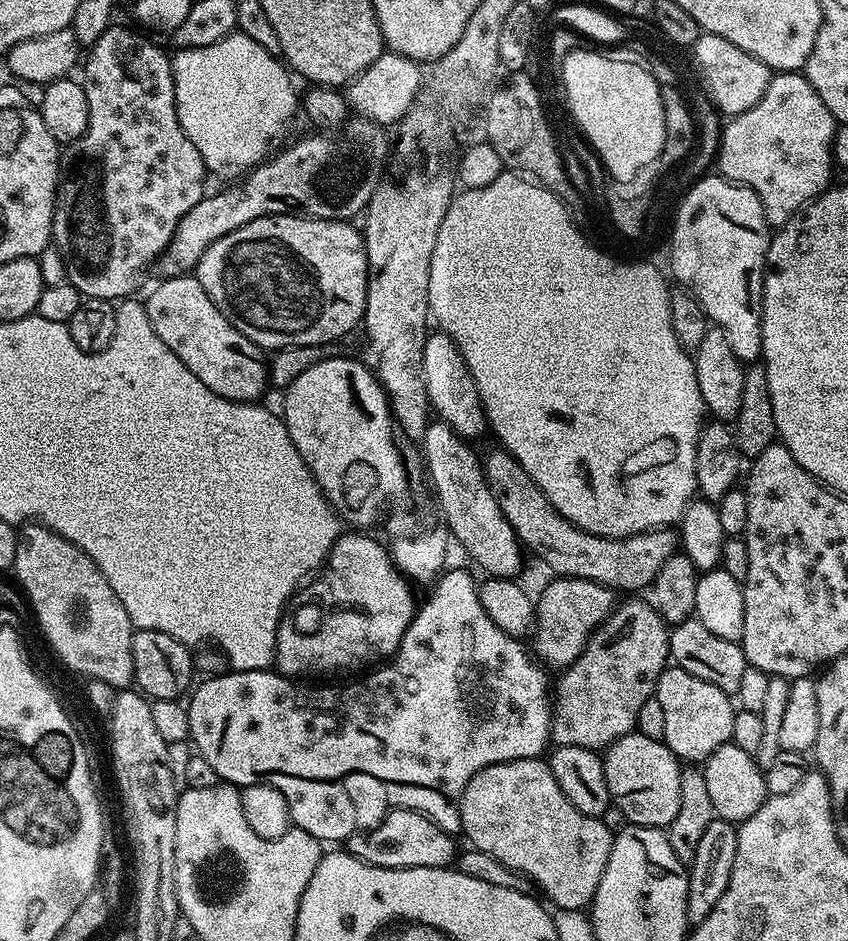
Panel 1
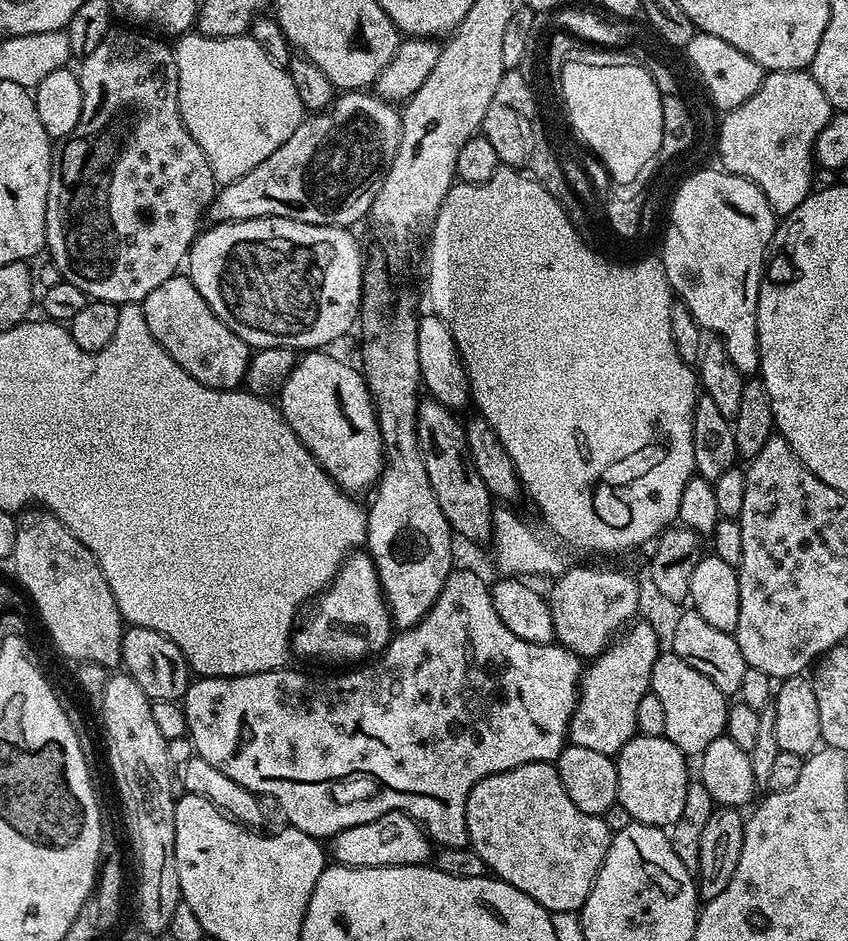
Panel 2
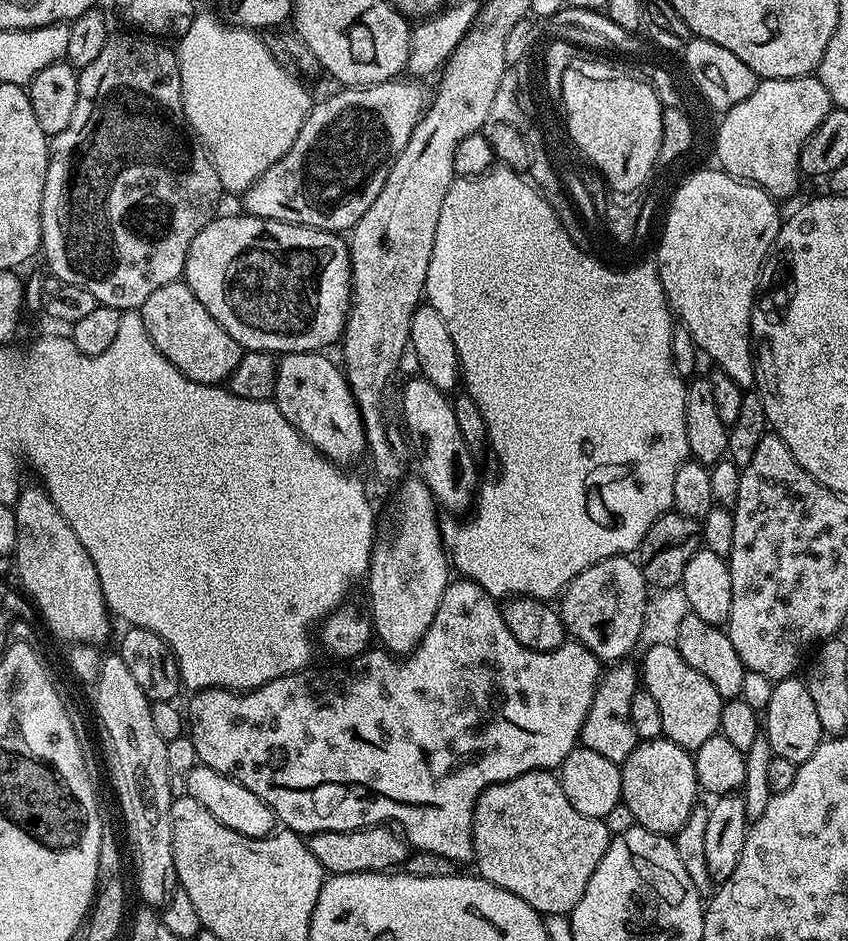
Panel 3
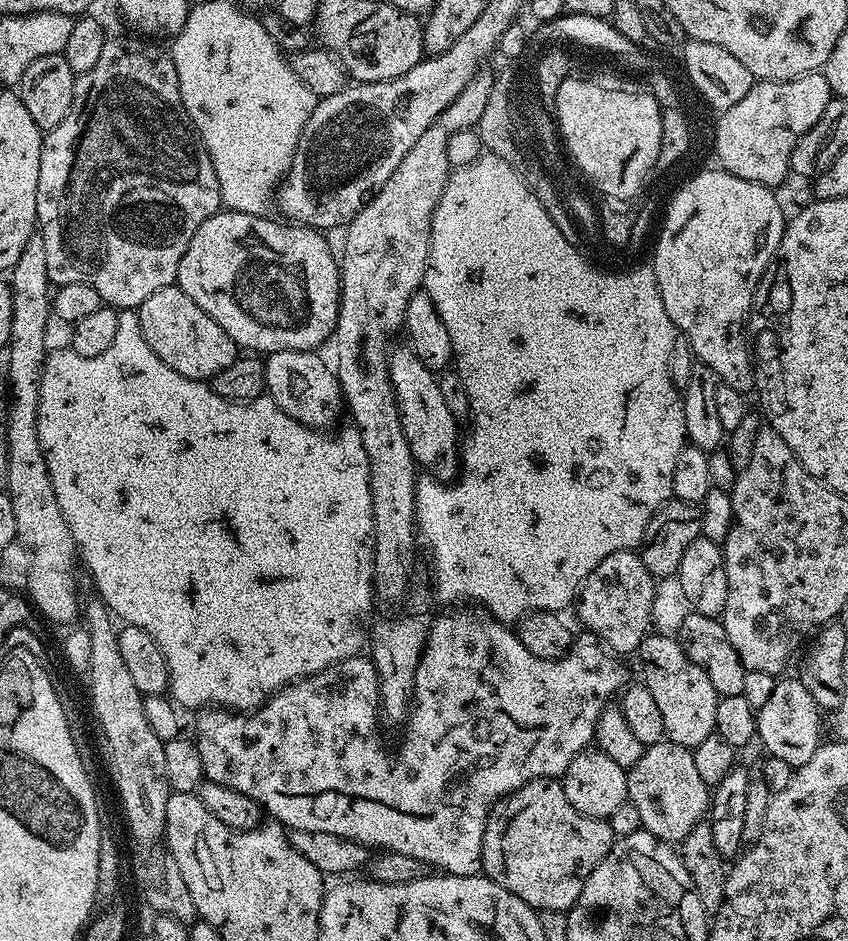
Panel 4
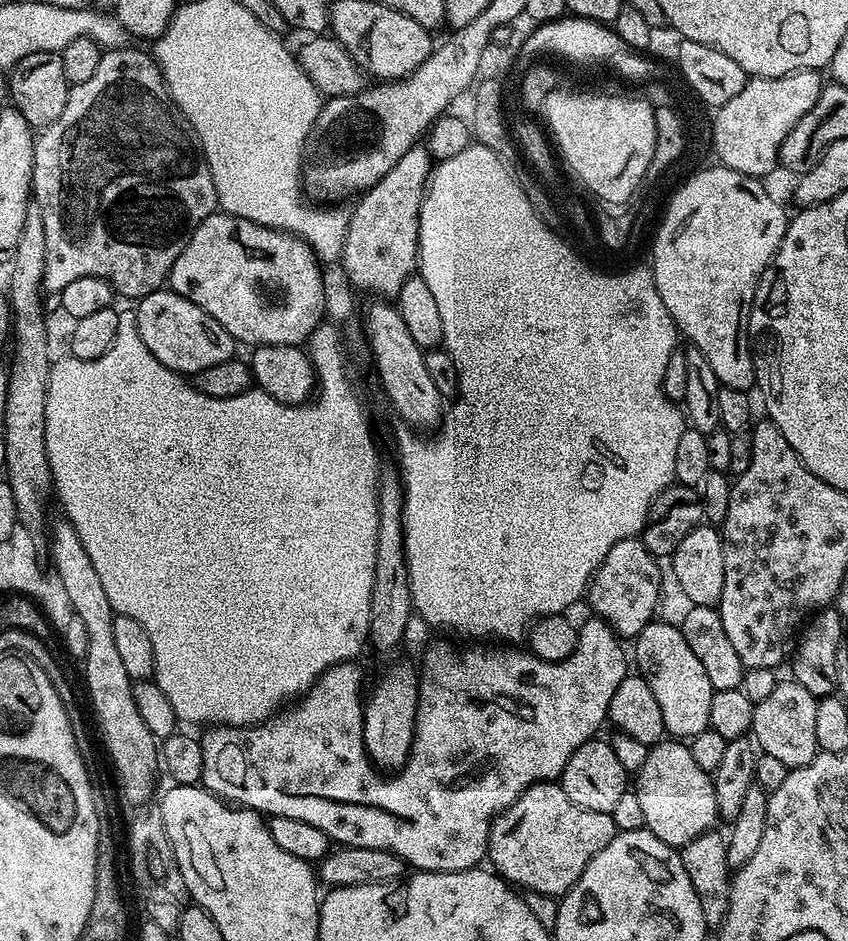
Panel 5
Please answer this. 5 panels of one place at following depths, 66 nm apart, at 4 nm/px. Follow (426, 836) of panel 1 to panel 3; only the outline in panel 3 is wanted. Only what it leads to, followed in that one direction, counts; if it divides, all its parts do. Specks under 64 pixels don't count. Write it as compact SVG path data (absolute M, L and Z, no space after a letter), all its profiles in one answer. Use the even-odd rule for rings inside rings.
M374 824L371 828L359 828L349 832L326 830L313 832L306 840L310 854L318 858L325 873L341 876L359 872L387 872L403 865L410 855L410 845L395 827L388 824Z

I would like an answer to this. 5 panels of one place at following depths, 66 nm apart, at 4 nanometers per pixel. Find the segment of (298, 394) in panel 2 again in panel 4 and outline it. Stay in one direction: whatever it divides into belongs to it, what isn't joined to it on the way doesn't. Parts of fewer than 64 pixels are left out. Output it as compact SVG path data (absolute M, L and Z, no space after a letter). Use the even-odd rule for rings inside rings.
M278 350L263 357L264 386L280 409L307 428L328 430L342 416L342 393L335 371L315 351Z

